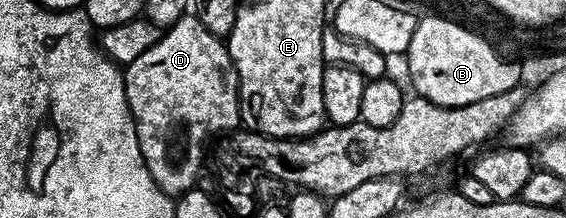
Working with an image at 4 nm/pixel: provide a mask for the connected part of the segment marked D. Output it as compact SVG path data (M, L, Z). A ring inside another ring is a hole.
M195 16L182 17L161 33L154 48L146 48L138 60L127 66L124 70L124 87L128 107L136 121L138 144L150 176L154 176L156 186L165 194L185 194L199 183L196 181L204 166L204 141L208 137L211 139L231 132L241 125L240 79L236 76L227 45L217 35L211 34Z

